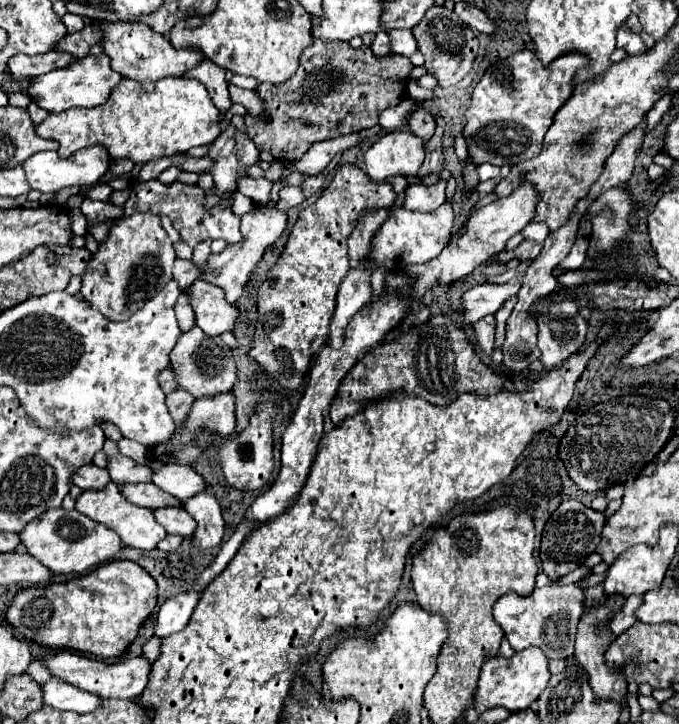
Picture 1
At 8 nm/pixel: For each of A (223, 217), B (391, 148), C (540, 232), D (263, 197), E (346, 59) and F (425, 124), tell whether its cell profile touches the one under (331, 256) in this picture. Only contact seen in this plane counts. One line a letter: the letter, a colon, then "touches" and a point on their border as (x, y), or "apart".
A: apart
B: touches (371, 178)
C: apart
D: apart
E: apart
F: apart

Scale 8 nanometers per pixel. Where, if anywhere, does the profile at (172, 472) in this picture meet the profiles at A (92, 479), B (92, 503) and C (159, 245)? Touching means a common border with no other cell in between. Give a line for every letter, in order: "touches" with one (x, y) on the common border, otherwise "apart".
A: apart
B: apart
C: apart

